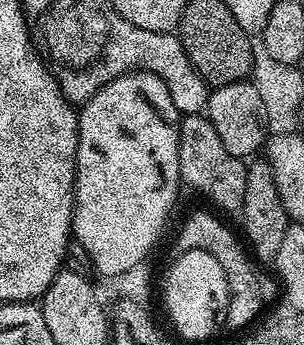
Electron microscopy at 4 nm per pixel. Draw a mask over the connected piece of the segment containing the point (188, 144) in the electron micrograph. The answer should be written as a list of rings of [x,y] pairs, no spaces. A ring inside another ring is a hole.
[[[188,113],[179,122],[179,180],[208,197],[214,208],[242,210],[245,203],[247,165],[244,158],[232,155],[217,135],[213,123],[203,113]]]

